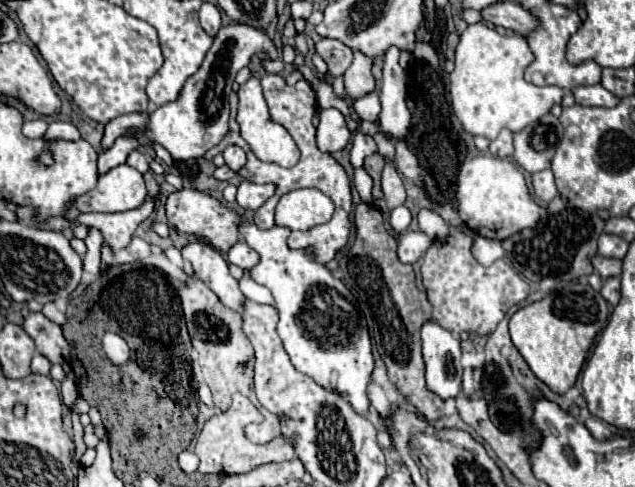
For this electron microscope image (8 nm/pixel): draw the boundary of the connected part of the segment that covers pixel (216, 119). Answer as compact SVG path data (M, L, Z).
M242 23L224 25L218 31L218 35L214 37L214 43L212 43L210 51L206 53L206 59L200 65L200 69L194 75L190 75L188 81L184 83L178 99L154 109L148 115L146 129L140 129L140 127L128 129L124 135L120 135L114 141L114 145L108 151L100 153L98 175L104 175L110 169L126 163L130 151L134 151L142 145L148 147L152 143L158 143L178 161L202 157L208 149L218 145L224 139L224 135L230 131L230 127L228 127L228 117L230 117L228 95L232 93L234 77L242 67L248 65L252 55L262 53L262 51L268 53L270 59L279 59L277 49L274 49L272 41L268 39L268 35L264 31L258 31L254 27L246 27Z

